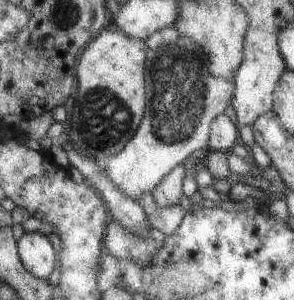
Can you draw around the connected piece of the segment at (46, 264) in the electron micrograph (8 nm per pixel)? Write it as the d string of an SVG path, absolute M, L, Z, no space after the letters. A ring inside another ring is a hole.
M39 231L24 232L17 240L20 260L24 268L40 280L48 280L56 268L56 255L54 245Z

